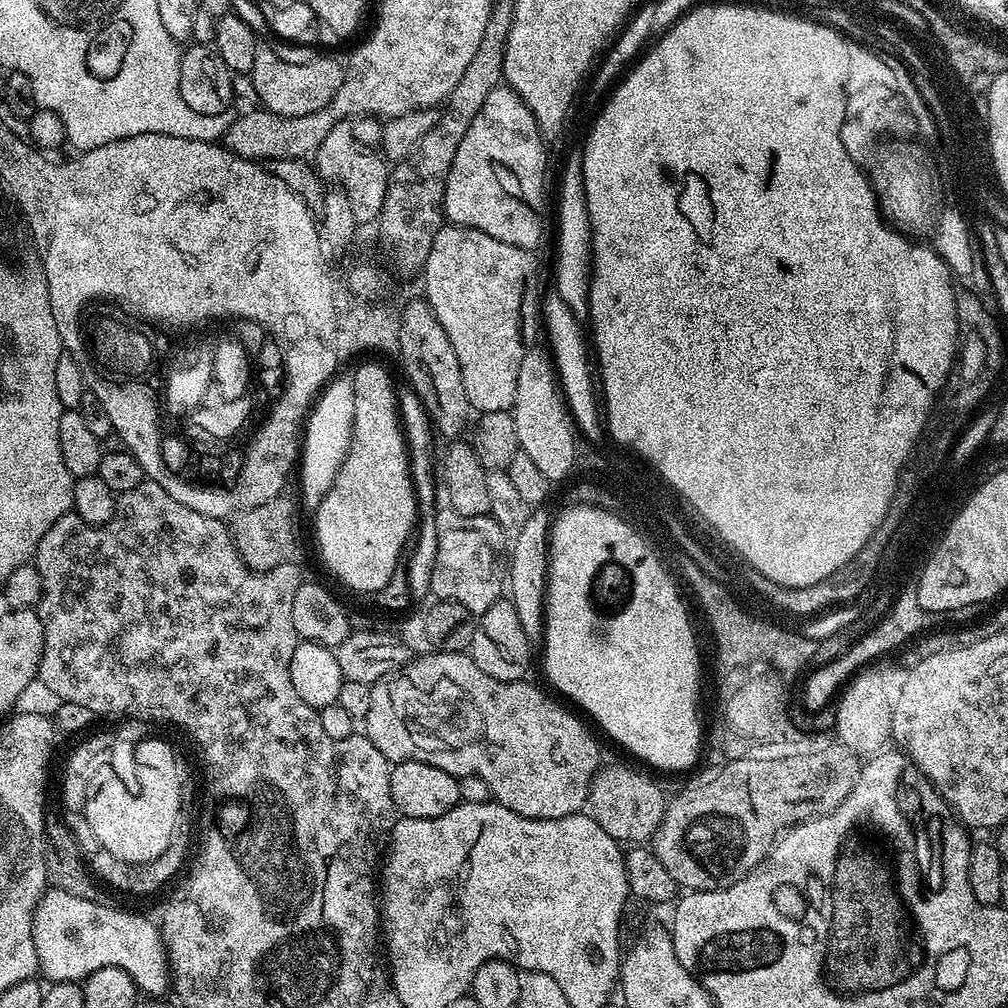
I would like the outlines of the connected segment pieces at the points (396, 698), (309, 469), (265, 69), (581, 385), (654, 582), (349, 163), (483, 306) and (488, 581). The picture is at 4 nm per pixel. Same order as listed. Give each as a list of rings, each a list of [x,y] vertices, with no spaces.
[[[428,650],[417,660],[409,659],[401,671],[372,685],[370,714],[366,714],[362,728],[389,762],[426,762],[457,778],[482,778],[490,786],[495,803],[514,810],[514,814],[535,820],[577,815],[587,805],[592,779],[602,767],[600,748],[588,733],[589,725],[575,711],[567,712],[542,689],[528,683],[490,678],[478,670],[471,655],[462,652]]]
[[[345,374],[345,376],[339,375],[335,377],[321,392],[320,396],[317,397],[315,404],[312,406],[309,416],[307,417],[305,426],[304,426],[304,435],[302,438],[302,447],[300,451],[300,467],[298,470],[298,476],[300,472],[300,488],[302,490],[302,498],[305,504],[309,507],[310,510],[315,510],[322,502],[322,498],[326,496],[329,492],[331,486],[333,485],[334,478],[337,477],[338,470],[341,469],[342,462],[345,461],[345,456],[349,452],[349,444],[352,441],[352,432],[353,432],[353,418],[354,418],[354,384],[351,378],[351,375]]]
[[[261,46],[258,54],[254,54],[254,70],[250,73],[252,88],[256,96],[261,100],[263,107],[269,112],[279,116],[301,116],[302,114],[314,114],[322,110],[338,94],[338,86],[344,81],[345,65],[340,64],[332,56],[313,55],[306,62],[286,62],[286,58],[278,58],[278,54],[270,46]]]
[[[555,294],[545,295],[542,300],[542,312],[544,308],[544,324],[548,327],[548,340],[552,343],[550,355],[556,365],[556,375],[560,378],[560,387],[564,393],[565,400],[568,401],[568,410],[572,414],[572,419],[579,431],[588,440],[598,441],[600,428],[602,432],[602,420],[596,417],[596,404],[598,408],[598,396],[592,393],[592,380],[594,384],[594,368],[588,365],[590,360],[590,348],[586,343],[586,332],[580,329],[581,321],[562,302],[562,298]]]
[[[575,508],[569,516],[553,519],[548,535],[548,582],[544,602],[544,672],[548,675],[549,682],[562,695],[569,696],[585,717],[592,716],[593,725],[596,723],[610,739],[617,740],[626,751],[633,752],[638,759],[645,760],[656,768],[673,768],[680,772],[683,768],[690,767],[695,762],[696,755],[700,756],[702,752],[700,720],[696,717],[696,691],[700,688],[700,652],[696,649],[696,636],[692,633],[688,612],[663,566],[661,557],[652,560],[652,556],[648,556],[648,548],[636,548],[636,540],[624,538],[619,522],[612,521],[612,516],[590,514],[588,508]]]
[[[348,116],[332,127],[314,154],[317,174],[350,198],[354,218],[361,225],[379,221],[382,202],[386,202],[390,164],[381,152],[381,127],[381,121],[374,116]]]
[[[445,223],[438,234],[434,234],[430,254],[422,269],[422,292],[438,322],[442,322],[442,330],[446,330],[450,346],[454,346],[454,354],[458,354],[468,407],[477,413],[511,412],[516,401],[518,369],[522,367],[526,351],[524,312],[532,312],[535,308],[537,311],[542,300],[540,276],[536,273],[536,260],[532,256],[535,255],[529,249],[498,242],[498,238],[482,234],[482,230],[463,228],[461,224]]]
[[[440,510],[436,513],[437,557],[434,558],[431,595],[442,600],[453,600],[466,610],[479,614],[490,610],[494,602],[501,599],[500,583],[505,583],[506,576],[500,573],[500,551],[505,551],[505,537],[500,531],[498,522],[490,514],[486,516],[463,516],[451,510]]]

